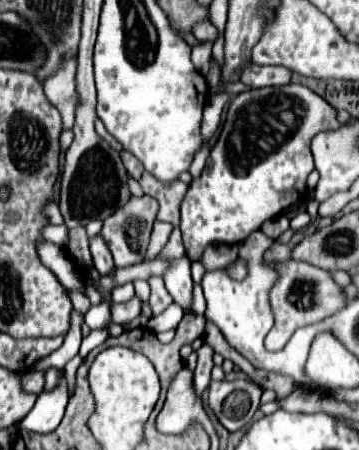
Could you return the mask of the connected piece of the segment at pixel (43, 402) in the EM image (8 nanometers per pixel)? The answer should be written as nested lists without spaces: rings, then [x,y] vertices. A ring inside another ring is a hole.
[[[63,370],[59,378],[59,386],[55,386],[51,392],[39,394],[31,412],[19,422],[19,428],[33,430],[39,434],[53,432],[65,416],[67,402],[69,402],[69,396],[67,396],[67,380],[65,380],[65,370]]]

